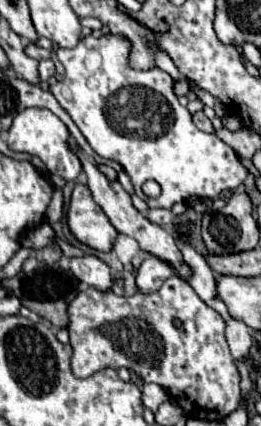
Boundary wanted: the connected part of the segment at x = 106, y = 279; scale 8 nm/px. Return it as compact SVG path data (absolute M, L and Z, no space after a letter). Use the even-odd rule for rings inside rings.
M85 254L79 258L71 258L71 272L85 284L99 288L99 290L107 290L111 288L111 268L97 256L93 254Z

